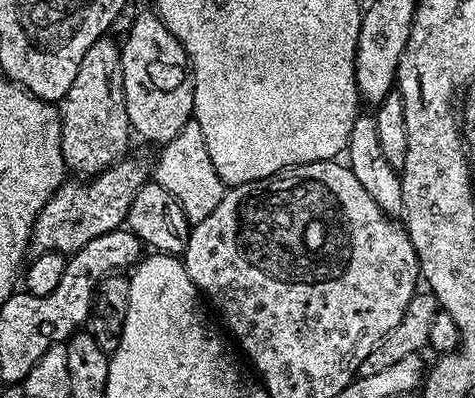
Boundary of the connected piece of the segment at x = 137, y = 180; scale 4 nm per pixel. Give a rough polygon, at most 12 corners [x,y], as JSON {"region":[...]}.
{"region":[[122,160],[66,180],[43,204],[32,245],[71,256],[126,225],[147,180]]}

